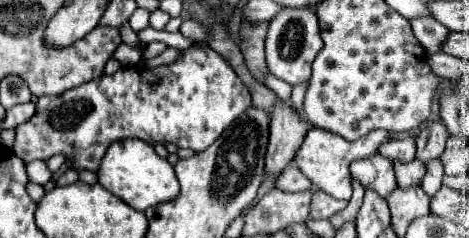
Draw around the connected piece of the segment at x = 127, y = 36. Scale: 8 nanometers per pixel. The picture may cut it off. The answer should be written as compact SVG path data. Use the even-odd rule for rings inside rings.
M129 22L124 23L119 28L119 32L121 35L122 42L135 47L135 49L139 49L141 53L145 53L145 51L147 51L147 43L143 43L141 39L138 39L135 32L131 29Z

